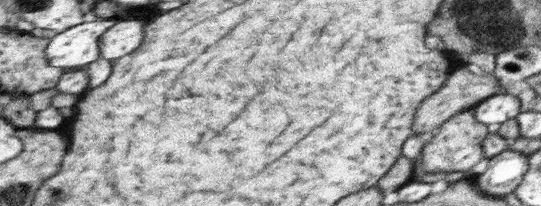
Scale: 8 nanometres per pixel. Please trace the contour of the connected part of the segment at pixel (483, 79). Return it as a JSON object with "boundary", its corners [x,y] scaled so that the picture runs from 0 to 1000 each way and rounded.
{"boundary":[[[848,277],[848,325],[834,345],[832,369],[826,374],[826,403],[819,408],[819,422],[804,451],[804,471],[789,471],[789,490],[782,490],[782,510],[774,510],[774,568],[767,568],[767,646],[762,655],[774,660],[786,641],[793,646],[799,621],[811,617],[834,563],[841,563],[863,524],[874,524],[900,471],[930,451],[930,442],[915,374],[909,374],[908,359],[884,369],[867,350],[863,330],[856,325],[856,301]]]}

